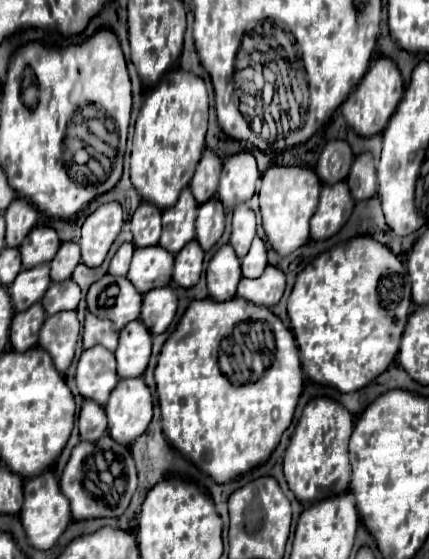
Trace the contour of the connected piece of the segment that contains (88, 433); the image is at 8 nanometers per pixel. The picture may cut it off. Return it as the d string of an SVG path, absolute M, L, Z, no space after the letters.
M84 400L80 416L78 416L78 426L80 426L80 438L82 440L98 440L106 432L106 412L100 404L94 400Z

